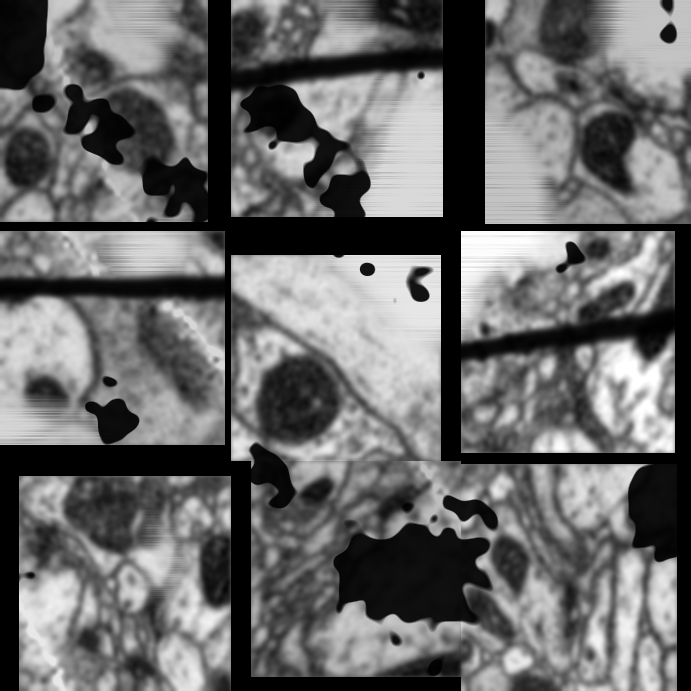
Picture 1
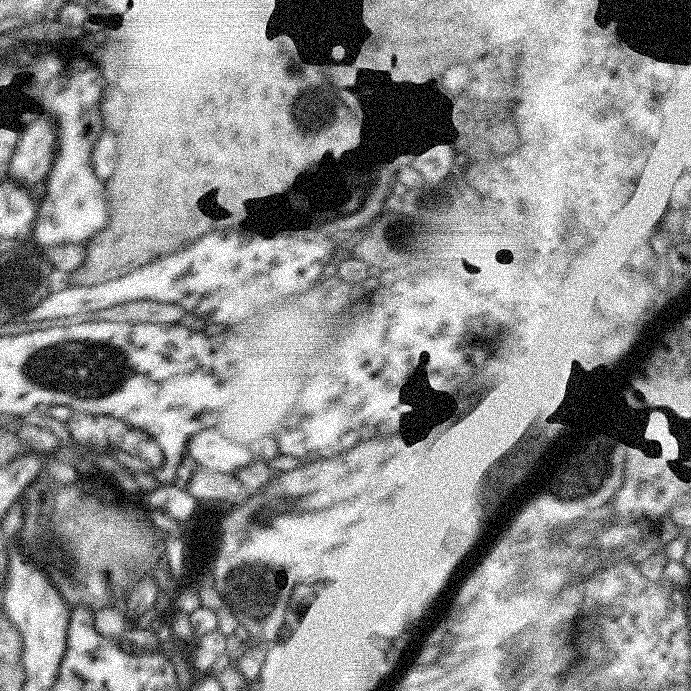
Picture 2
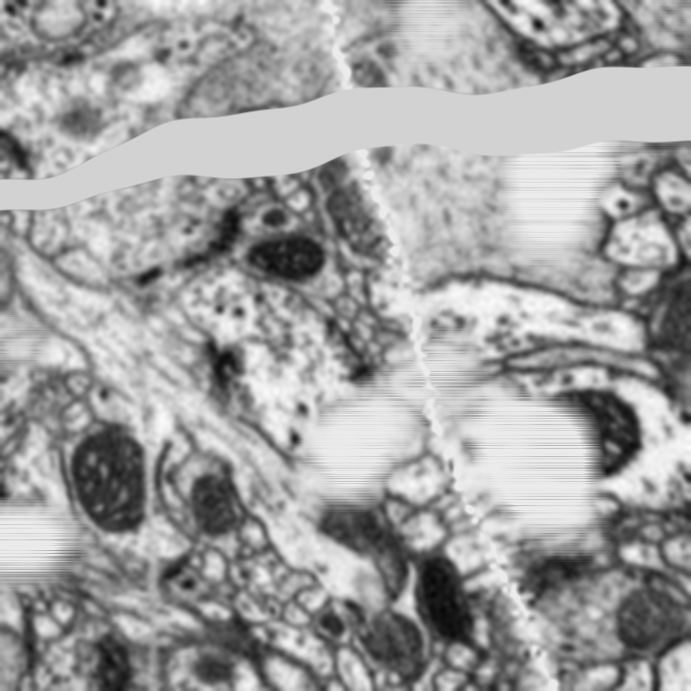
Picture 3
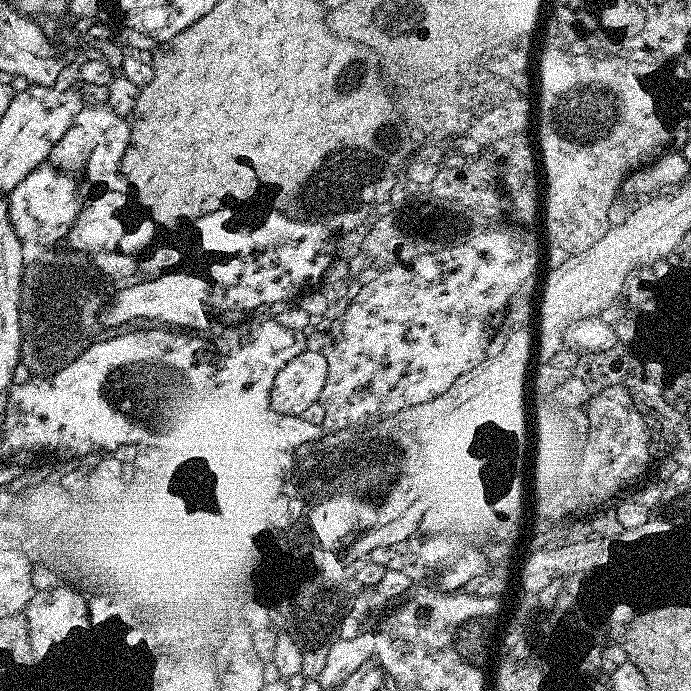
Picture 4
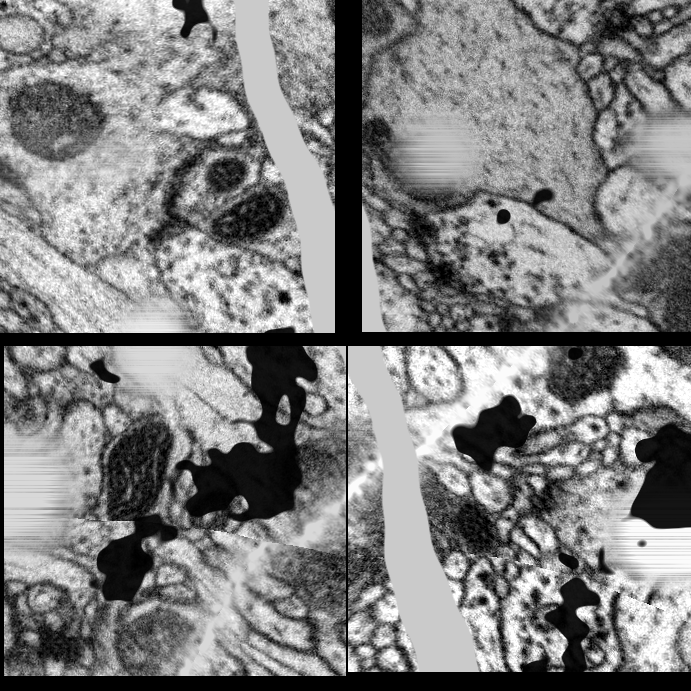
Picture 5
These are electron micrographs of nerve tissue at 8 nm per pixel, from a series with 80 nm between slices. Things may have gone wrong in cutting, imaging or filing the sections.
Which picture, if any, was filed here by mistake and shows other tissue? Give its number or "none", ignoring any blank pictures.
1

